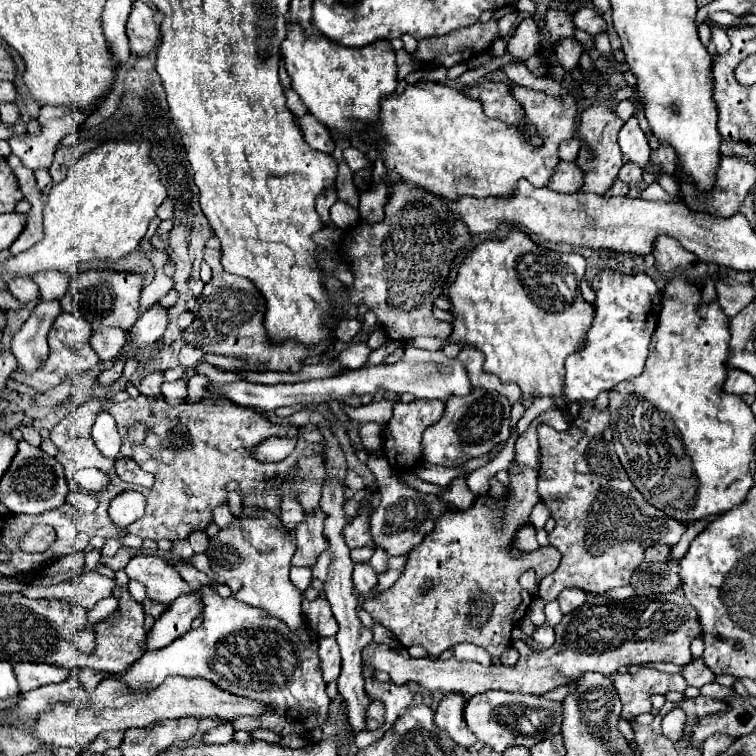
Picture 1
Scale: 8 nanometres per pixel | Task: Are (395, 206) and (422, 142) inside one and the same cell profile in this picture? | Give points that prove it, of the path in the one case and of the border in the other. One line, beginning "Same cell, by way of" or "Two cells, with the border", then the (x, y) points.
Two cells, with the border (398, 180), (410, 181), (416, 184), (416, 186), (420, 186), (420, 188), (438, 193), (440, 196), (445, 197), (447, 202)

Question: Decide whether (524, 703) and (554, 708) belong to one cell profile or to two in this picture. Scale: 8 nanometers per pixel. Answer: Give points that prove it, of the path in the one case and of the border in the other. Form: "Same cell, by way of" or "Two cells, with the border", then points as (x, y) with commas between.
Same cell, by way of (539, 704)

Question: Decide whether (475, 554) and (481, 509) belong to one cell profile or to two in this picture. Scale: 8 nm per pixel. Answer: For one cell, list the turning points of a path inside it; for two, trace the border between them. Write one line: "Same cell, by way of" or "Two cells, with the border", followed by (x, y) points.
Same cell, by way of (480, 545)

